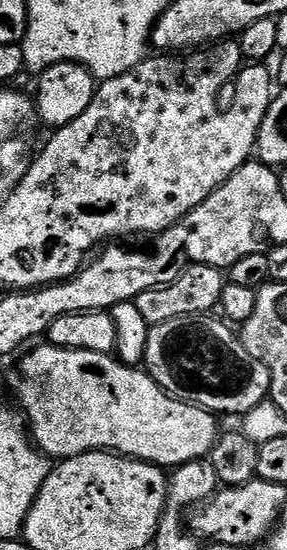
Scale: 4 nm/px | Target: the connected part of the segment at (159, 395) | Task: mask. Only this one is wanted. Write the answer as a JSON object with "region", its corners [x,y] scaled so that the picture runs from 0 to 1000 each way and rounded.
{"region":[[[167,622],[146,625],[146,633],[77,651],[59,705],[73,711],[70,747],[94,765],[108,798],[160,829],[209,840],[314,818],[376,818],[599,855],[669,836],[711,836],[739,824],[763,791],[760,758],[746,751],[610,725],[571,713],[516,676],[449,667],[390,645],[300,633],[199,633]]]}

